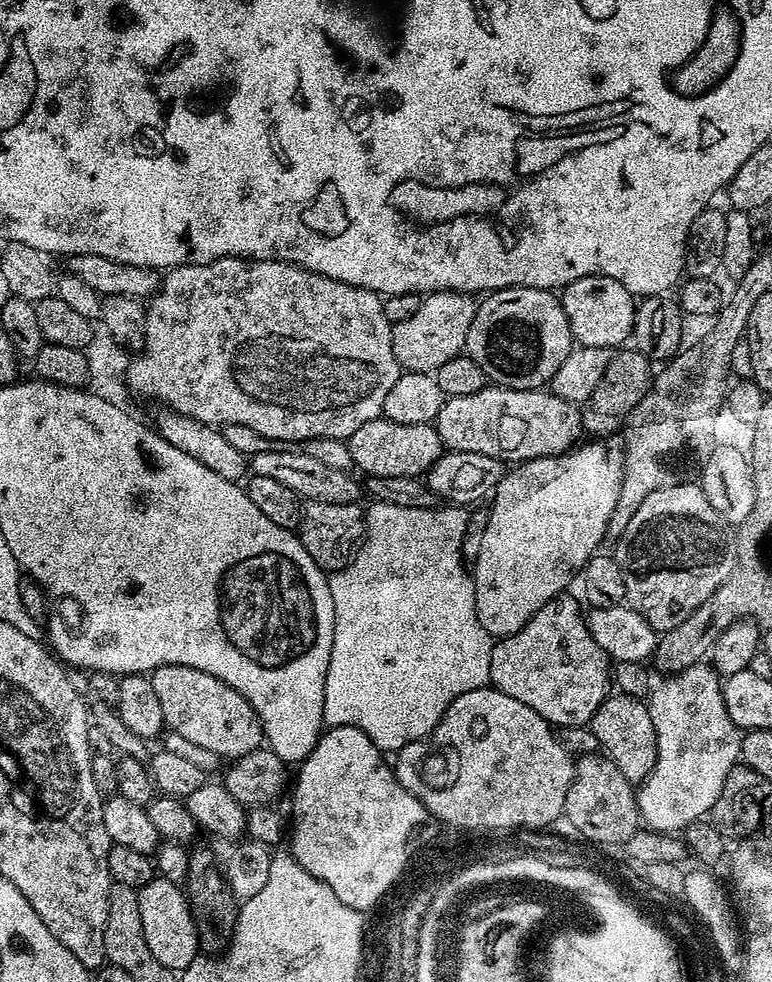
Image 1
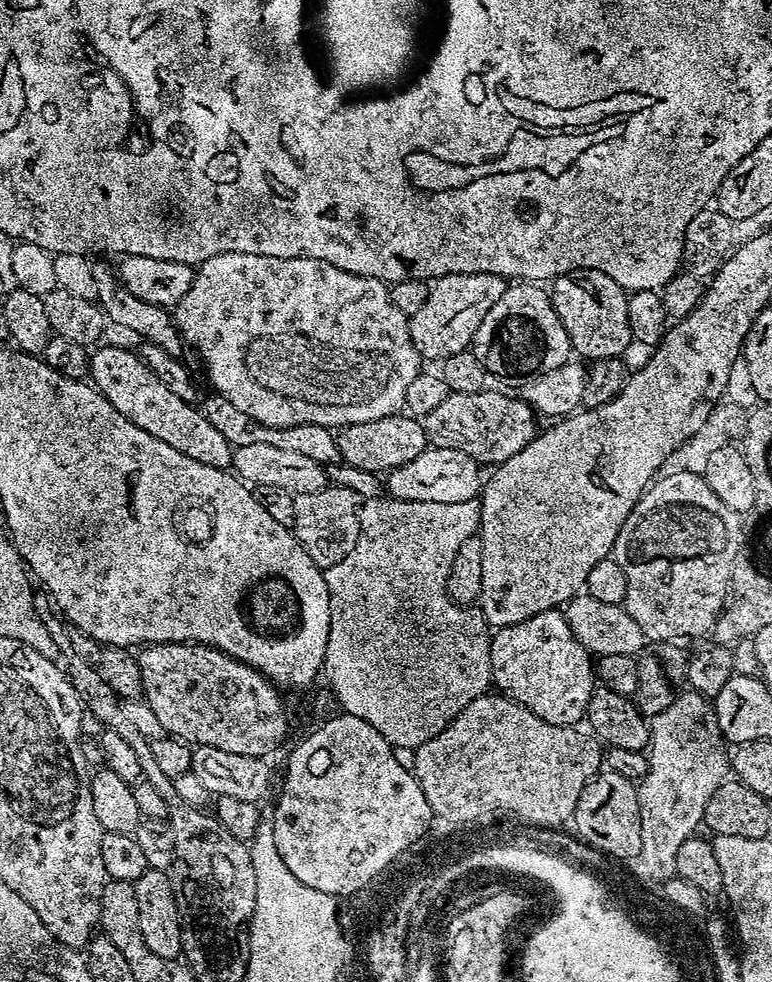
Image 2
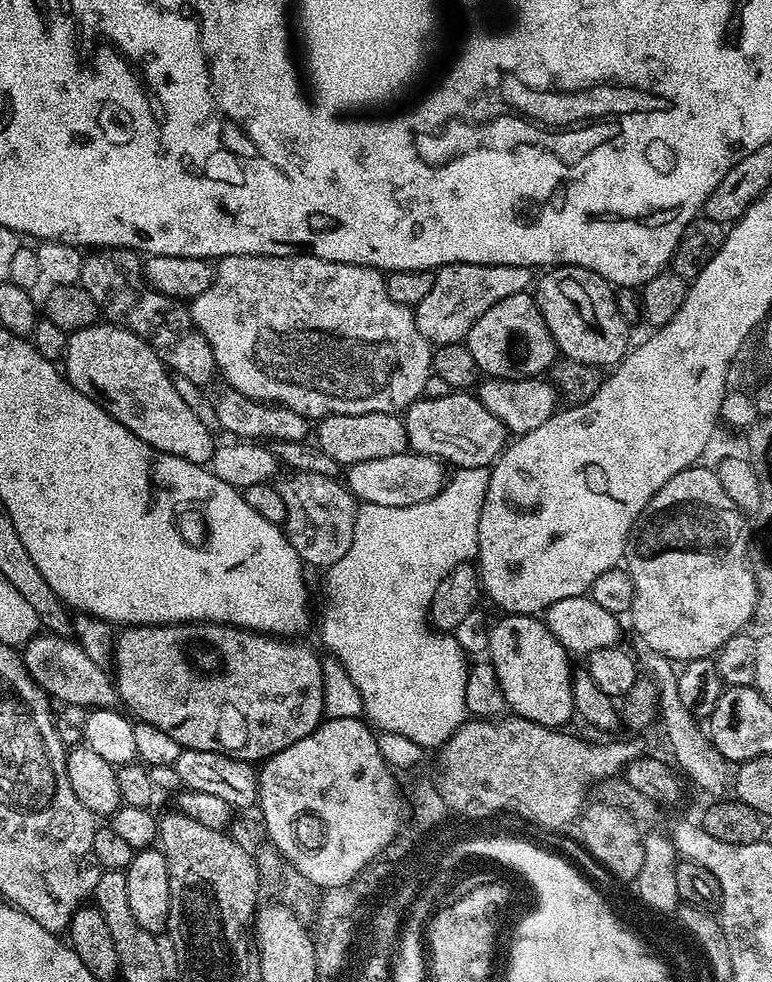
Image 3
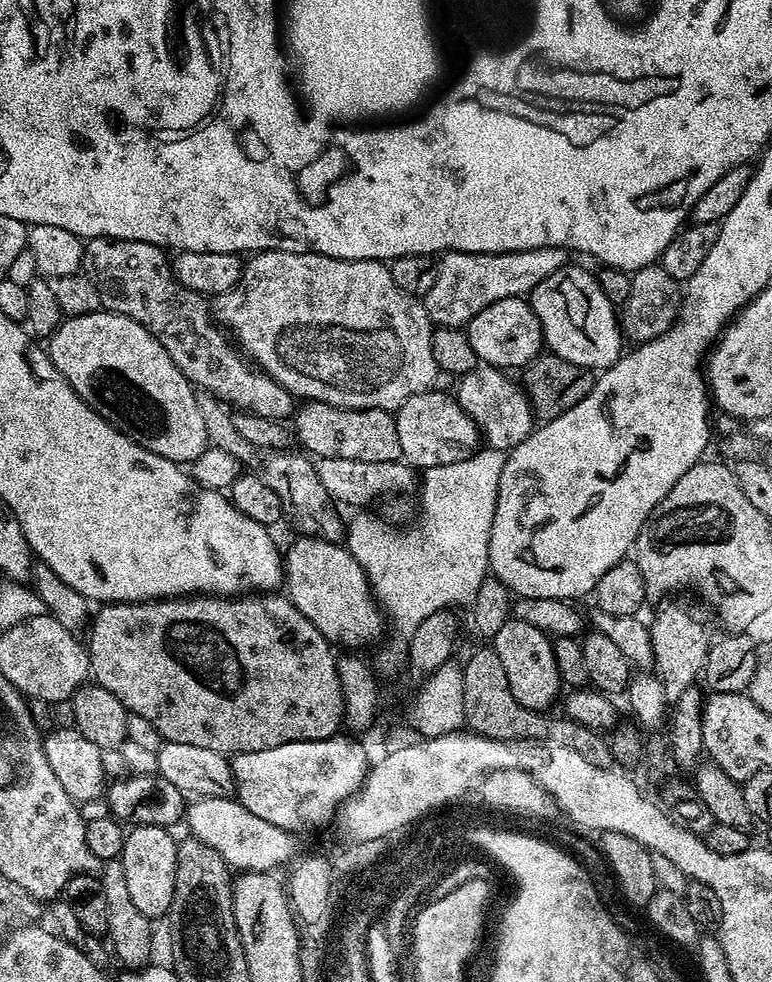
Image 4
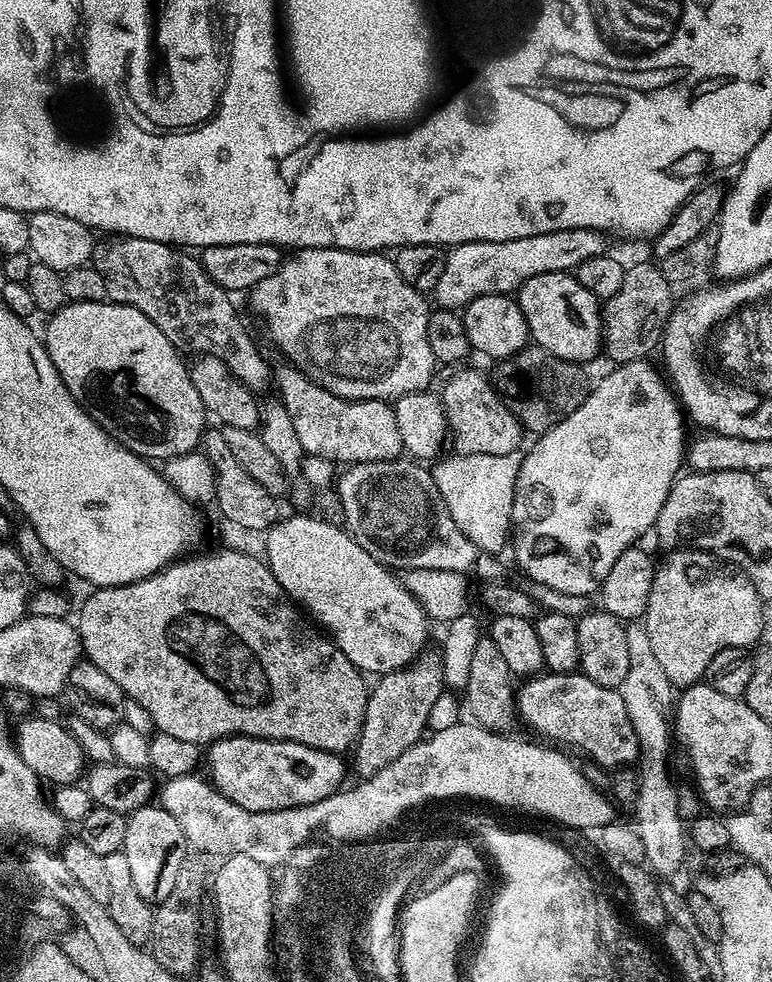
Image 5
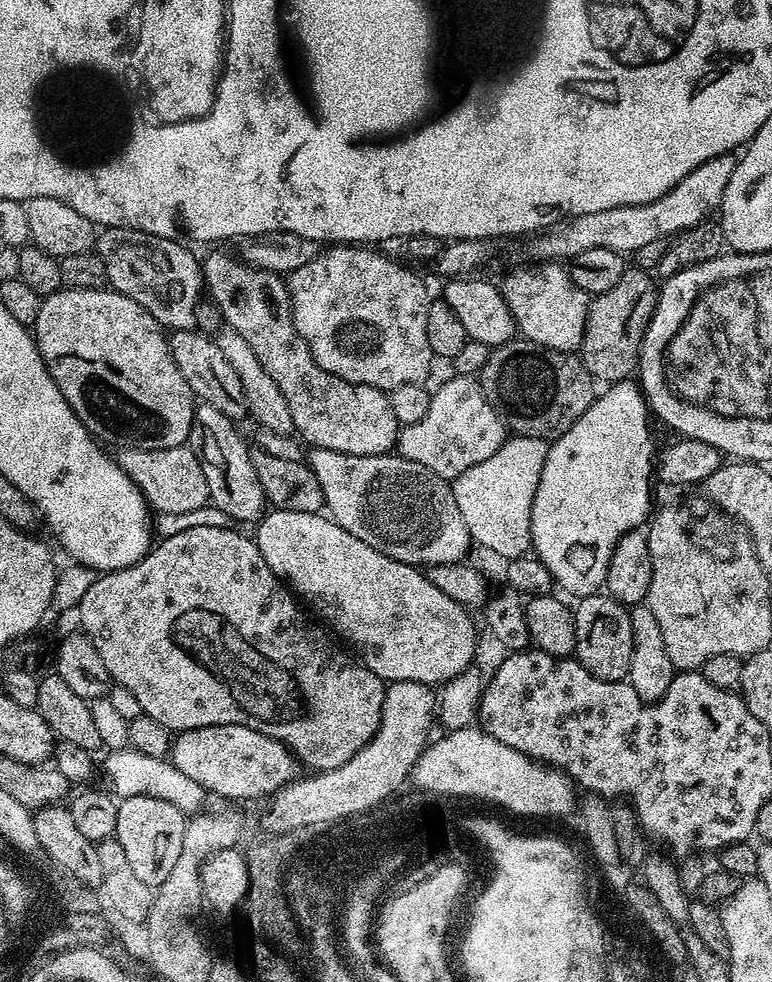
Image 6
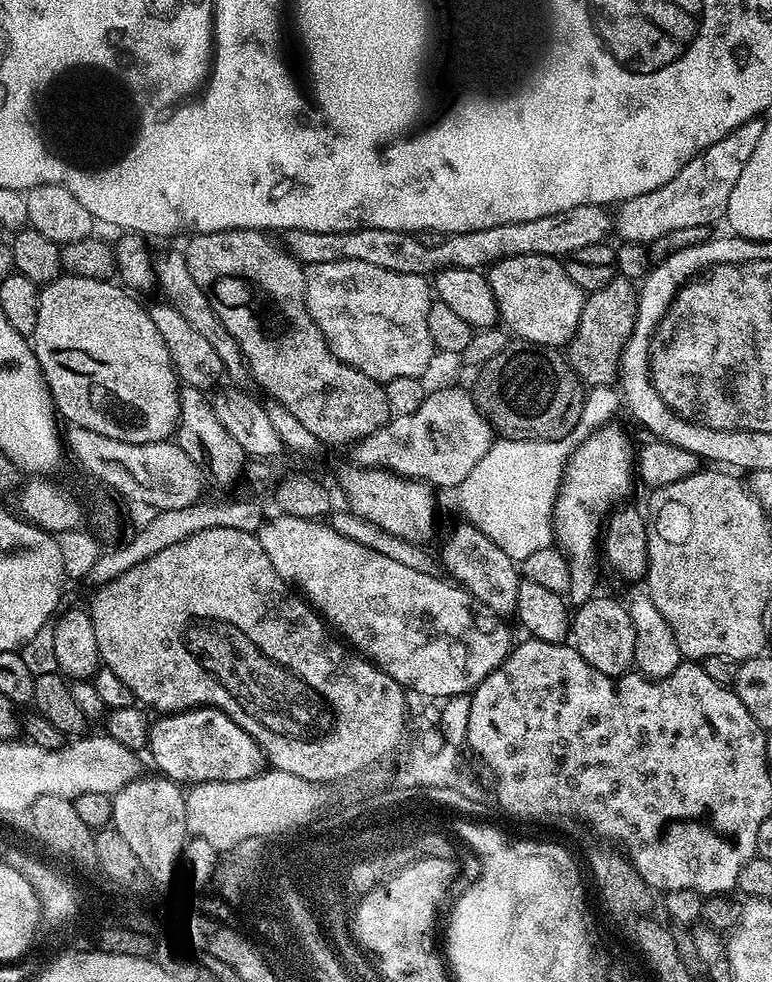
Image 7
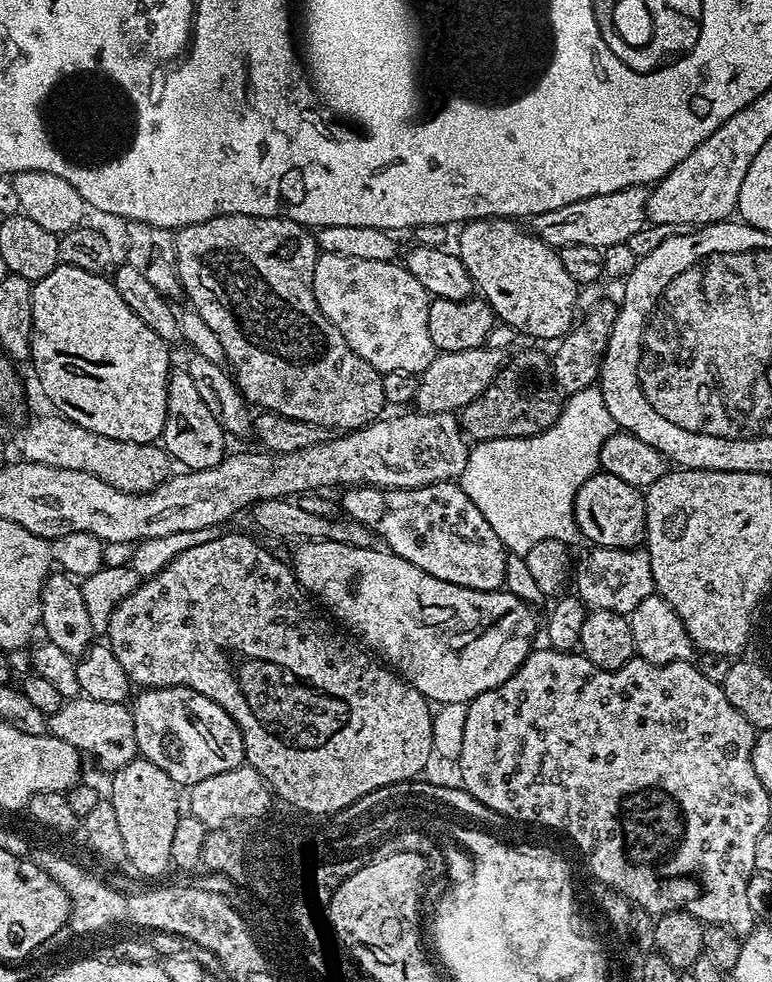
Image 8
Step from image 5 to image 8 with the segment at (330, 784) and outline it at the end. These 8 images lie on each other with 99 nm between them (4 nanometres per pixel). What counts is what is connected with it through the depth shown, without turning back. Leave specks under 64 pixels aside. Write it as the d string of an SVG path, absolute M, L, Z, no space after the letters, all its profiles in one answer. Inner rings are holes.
M182 686L145 688L135 693L130 707L134 718L137 753L143 759L154 762L158 770L166 770L168 777L177 786L197 784L202 782L202 778L214 778L214 774L226 774L245 763L244 743L238 726L230 718L230 714L226 714L226 710L218 706L218 702L206 698L206 694L198 694L198 690Z

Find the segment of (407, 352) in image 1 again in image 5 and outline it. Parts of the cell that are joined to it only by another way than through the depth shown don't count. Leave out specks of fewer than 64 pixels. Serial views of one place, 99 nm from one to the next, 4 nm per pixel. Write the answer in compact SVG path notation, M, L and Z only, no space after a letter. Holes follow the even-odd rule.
M589 228L558 230L550 234L534 234L534 238L514 238L510 242L466 242L447 253L445 266L434 289L436 304L442 308L463 310L474 298L486 294L507 296L520 291L522 282L538 278L538 274L572 272L586 258L605 255L605 233Z

